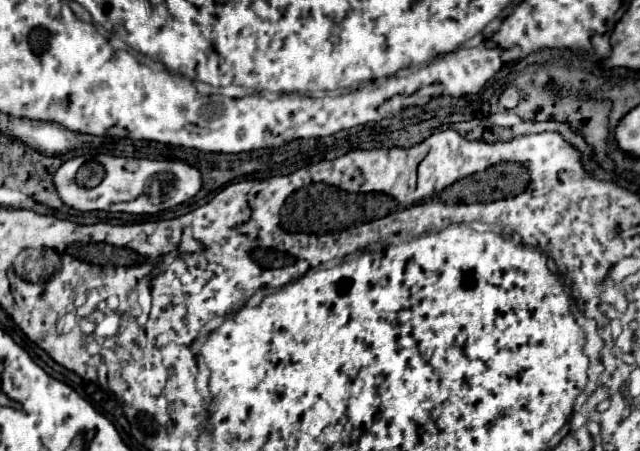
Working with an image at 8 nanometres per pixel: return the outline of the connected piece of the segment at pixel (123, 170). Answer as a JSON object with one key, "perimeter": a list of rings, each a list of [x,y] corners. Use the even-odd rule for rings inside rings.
{"perimeter":[[[97,155],[95,157],[97,163],[101,163],[105,167],[105,177],[103,181],[93,187],[81,187],[75,181],[75,175],[81,167],[81,161],[85,161],[85,157],[73,157],[69,161],[65,161],[55,177],[53,183],[63,199],[63,203],[67,203],[69,207],[77,209],[77,211],[95,211],[95,209],[103,209],[103,211],[123,211],[123,213],[135,213],[135,215],[143,215],[143,213],[157,213],[175,205],[181,205],[183,201],[191,199],[199,189],[201,189],[201,173],[187,165],[185,161],[151,161],[151,159],[137,159],[137,157],[115,157],[115,155]]]}

